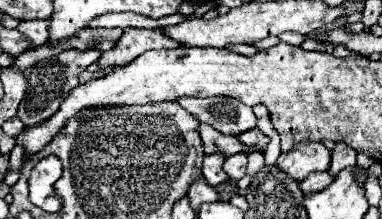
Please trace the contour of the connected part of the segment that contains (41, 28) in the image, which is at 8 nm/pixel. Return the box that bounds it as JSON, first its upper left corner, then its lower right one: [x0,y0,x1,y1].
[17,20,49,46]

